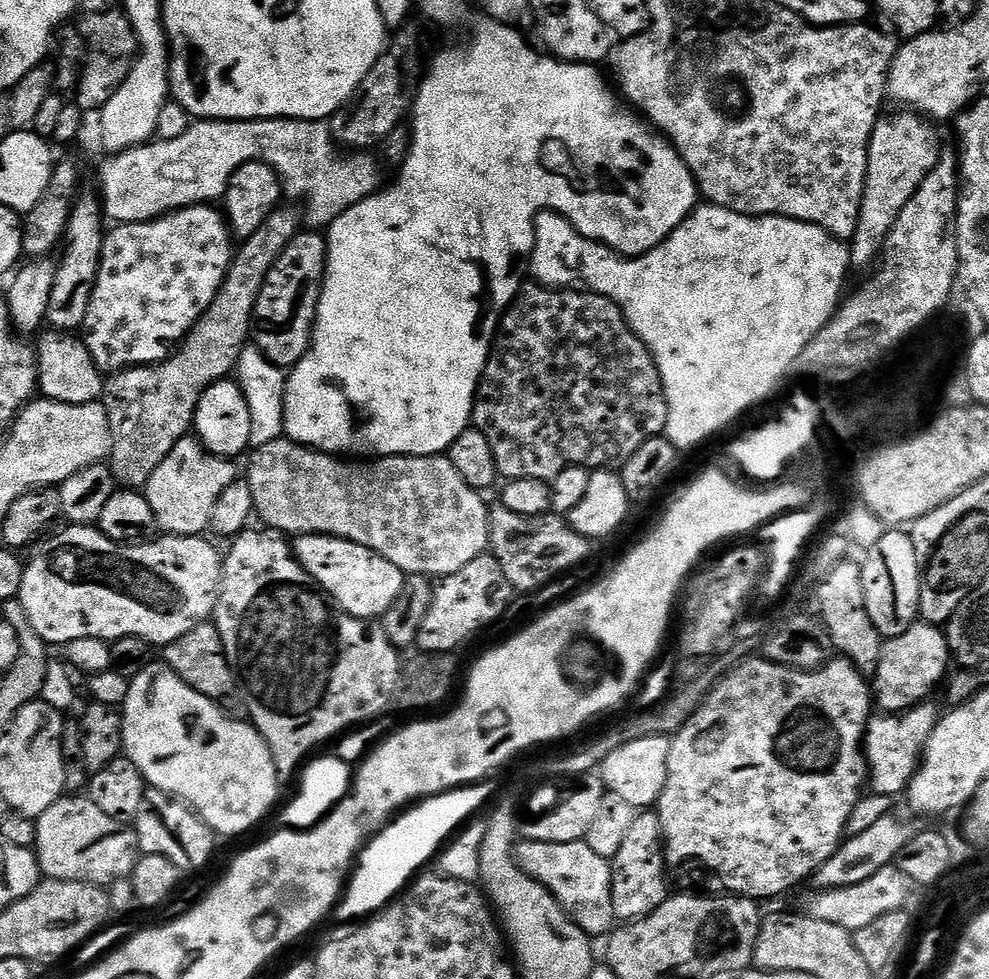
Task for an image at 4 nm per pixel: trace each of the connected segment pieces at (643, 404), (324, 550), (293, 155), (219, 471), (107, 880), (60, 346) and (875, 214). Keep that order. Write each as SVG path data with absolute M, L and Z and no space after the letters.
M528 282L512 300L507 312L500 317L500 326L496 329L492 355L488 357L484 373L480 376L480 385L476 387L476 401L472 404L471 423L482 434L486 434L486 442L490 442L494 450L495 464L499 477L505 481L518 478L534 478L536 481L551 482L562 470L571 464L589 470L608 470L613 466L623 465L630 459L634 450L655 436L665 435L668 426L668 403L662 386L662 378L658 374L658 366L650 354L648 347L641 342L638 334L626 322L622 310L610 298L597 292L587 290L557 290L545 288L535 282Z
M297 536L294 540L294 551L296 561L331 597L335 607L359 620L372 622L383 618L386 610L390 610L394 598L398 598L406 579L406 574L398 570L394 562L386 562L386 558L374 554L366 546L358 546L358 542L350 542L337 536Z
M277 118L275 120L205 120L189 123L186 134L182 134L179 138L170 138L169 140L157 139L155 142L146 144L138 144L135 148L128 148L124 152L117 152L107 157L108 161L100 168L100 192L99 199L102 201L102 212L109 221L116 224L137 224L138 222L150 222L157 220L159 216L167 216L169 212L177 212L183 208L193 208L196 204L212 204L213 202L223 201L224 191L228 189L230 178L234 174L234 170L238 170L238 166L242 166L246 162L262 162L269 164L272 169L280 176L280 186L285 197L288 196L292 200L301 200L304 203L302 207L302 220L309 229L324 230L327 229L342 214L346 214L346 210L350 210L358 202L362 202L366 198L376 195L381 191L380 172L381 165L378 163L375 155L369 154L364 150L356 150L351 154L345 155L332 138L331 127L327 123L318 120L286 120Z
M195 435L183 436L162 458L158 470L150 474L147 484L142 491L150 502L150 510L154 510L156 527L161 533L170 536L198 536L209 531L210 513L214 510L214 502L238 478L238 472L231 459L215 456L207 452L204 445Z
M65 794L60 797L46 814L35 817L36 840L34 851L41 873L50 880L66 882L82 882L83 884L99 884L109 886L115 880L127 881L131 877L140 852L140 843L136 837L135 827L123 820L110 818L94 802L84 794Z
M48 330L39 340L40 344L36 348L36 374L39 391L47 399L60 404L86 405L97 403L103 397L105 377L94 358L90 358L90 350L79 335L68 330Z
M911 110L896 111L900 112L893 116L881 115L870 138L868 177L864 183L858 226L850 241L850 264L853 269L871 269L881 259L884 243L896 225L896 216L906 202L914 198L918 186L926 174L934 170L942 155L940 140L925 117Z

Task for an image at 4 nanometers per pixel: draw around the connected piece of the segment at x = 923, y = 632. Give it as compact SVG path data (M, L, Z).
M912 624L906 634L891 637L880 649L880 661L874 673L875 707L881 713L891 714L907 712L908 709L925 703L931 697L928 695L939 684L941 687L949 671L948 664L950 665L950 653L947 635L935 624Z

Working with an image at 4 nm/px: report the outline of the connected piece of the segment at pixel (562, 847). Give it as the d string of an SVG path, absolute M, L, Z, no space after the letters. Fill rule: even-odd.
M521 839L515 845L516 860L530 878L542 882L566 910L570 919L590 938L607 937L617 923L612 901L612 866L602 854L594 854L584 840L534 842Z

